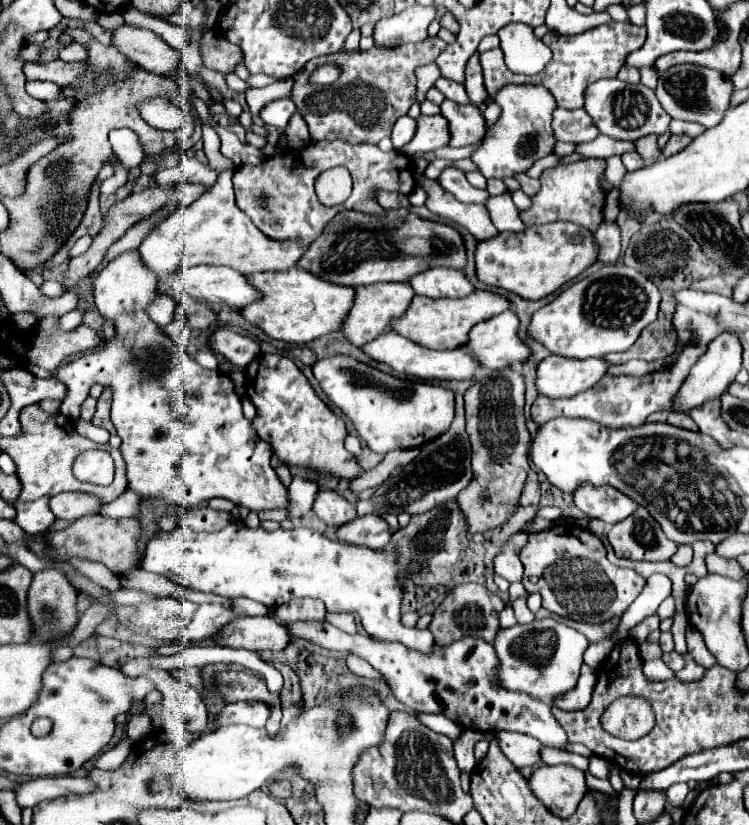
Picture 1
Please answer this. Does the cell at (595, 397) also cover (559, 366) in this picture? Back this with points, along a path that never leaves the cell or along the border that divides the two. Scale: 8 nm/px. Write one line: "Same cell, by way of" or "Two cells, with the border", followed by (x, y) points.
Two cells, with the border (538, 394), (550, 398), (571, 398), (594, 387), (608, 374)

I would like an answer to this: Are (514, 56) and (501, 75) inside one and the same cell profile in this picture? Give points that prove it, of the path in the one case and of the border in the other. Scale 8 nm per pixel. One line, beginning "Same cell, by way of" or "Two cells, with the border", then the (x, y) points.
Two cells, with the border (500, 47), (500, 49), (502, 49), (504, 53), (505, 63), (513, 73), (528, 76), (535, 76), (538, 74), (545, 73)

